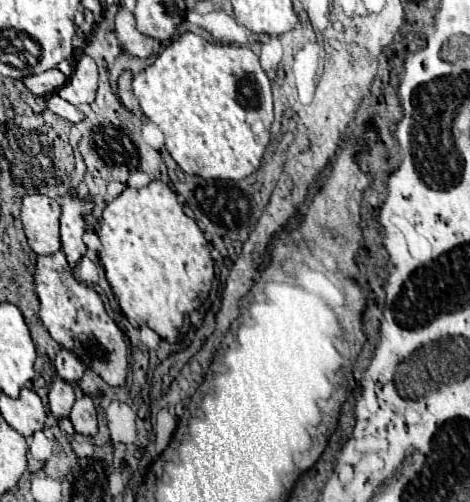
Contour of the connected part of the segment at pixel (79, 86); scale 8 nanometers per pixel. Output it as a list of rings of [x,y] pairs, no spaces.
[[[82,53],[80,59],[76,61],[74,75],[56,93],[68,103],[82,107],[90,105],[96,99],[96,89],[98,89],[98,67],[90,55]]]

